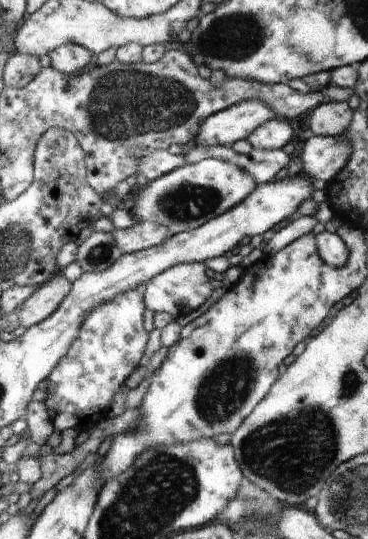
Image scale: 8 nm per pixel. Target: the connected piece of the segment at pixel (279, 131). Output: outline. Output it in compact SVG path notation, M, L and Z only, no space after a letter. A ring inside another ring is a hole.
M276 117L259 125L248 137L253 148L261 150L282 150L292 140L294 131L288 120Z

